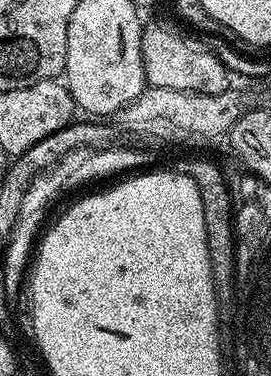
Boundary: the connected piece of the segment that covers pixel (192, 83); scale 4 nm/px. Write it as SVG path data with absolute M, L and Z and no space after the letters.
M146 25L142 29L141 55L148 85L173 88L191 94L222 94L230 89L230 71L203 45L200 37L186 32L180 25L177 26Z

